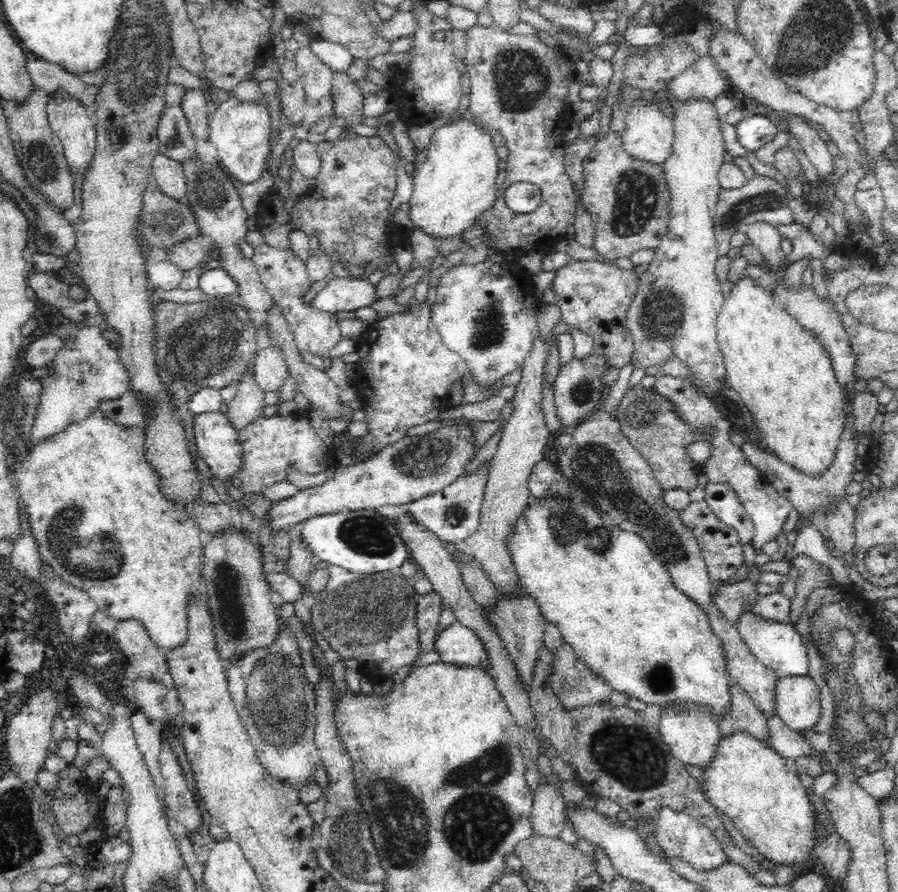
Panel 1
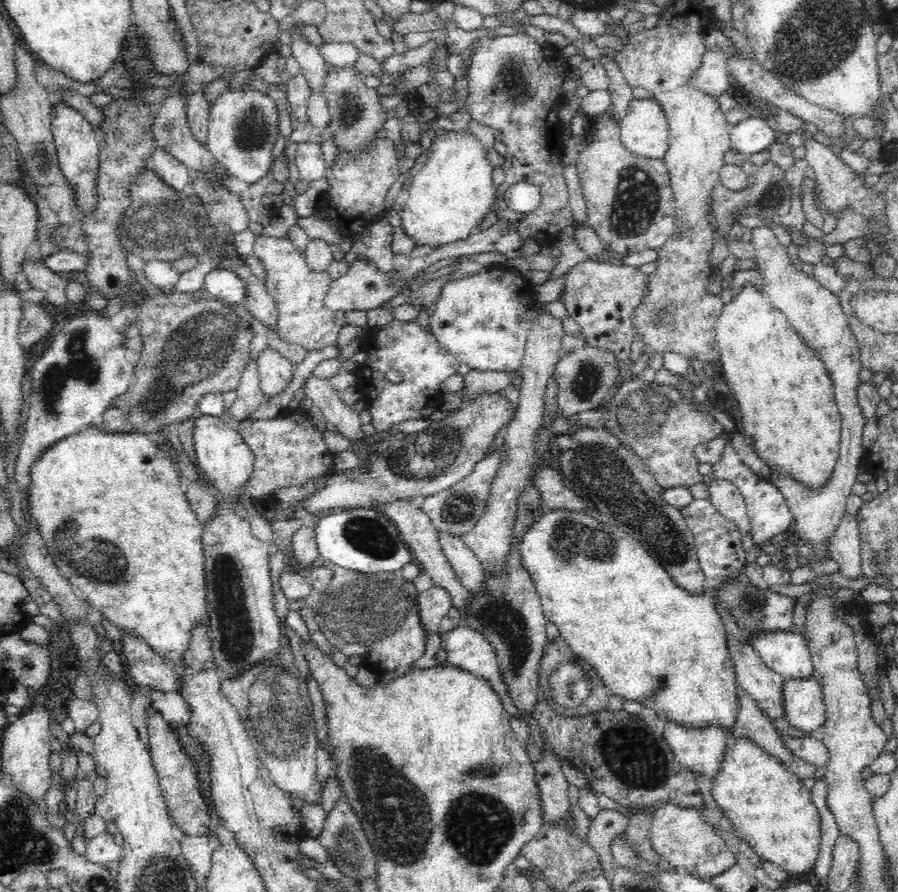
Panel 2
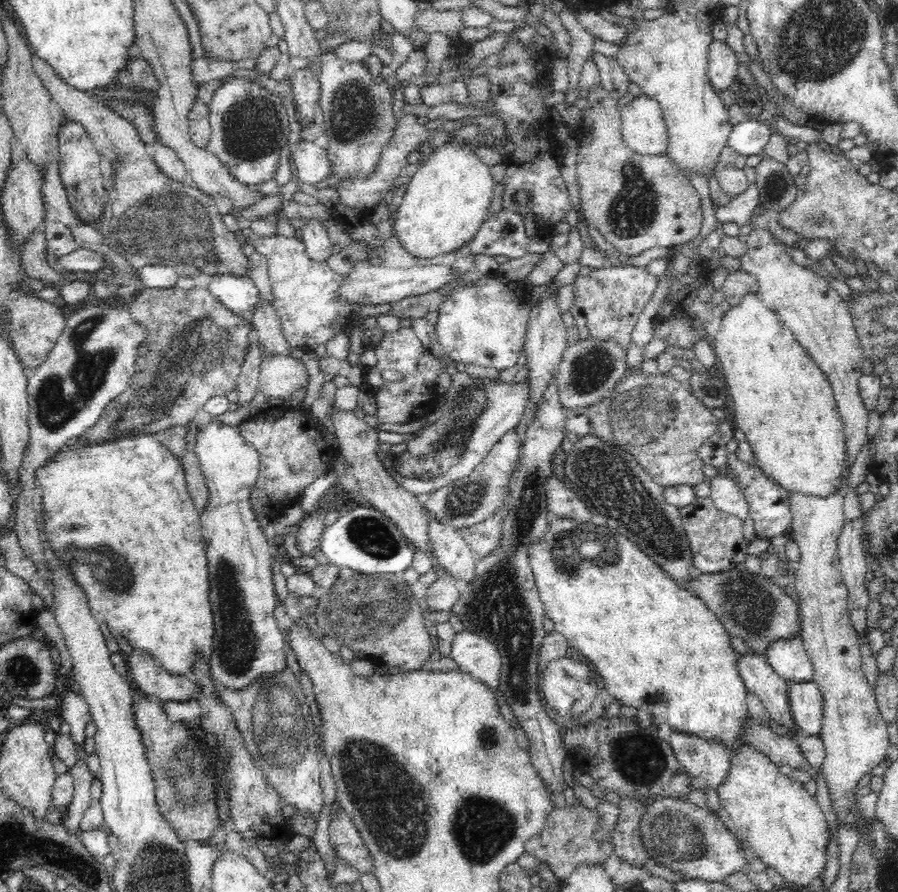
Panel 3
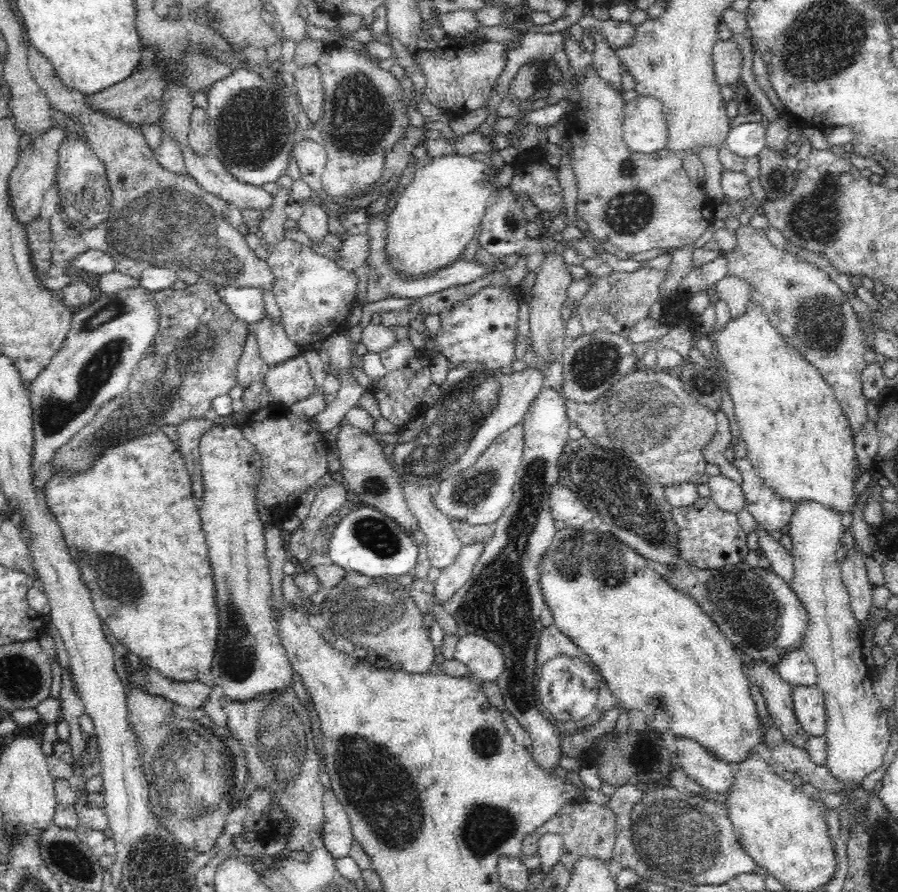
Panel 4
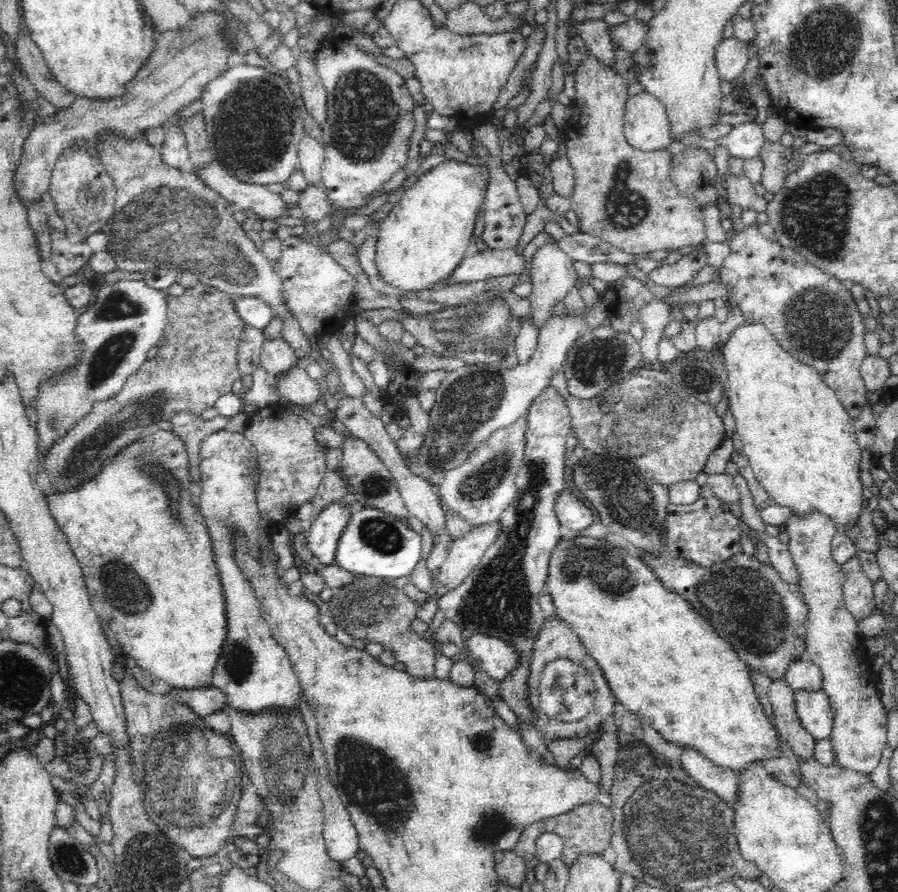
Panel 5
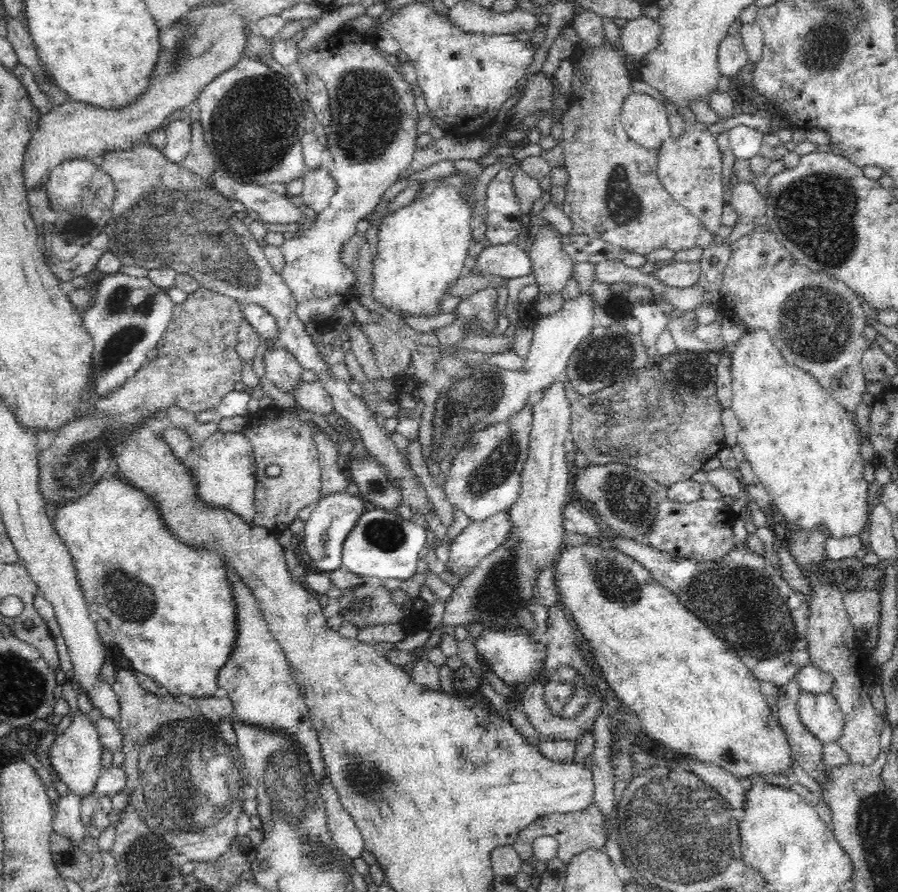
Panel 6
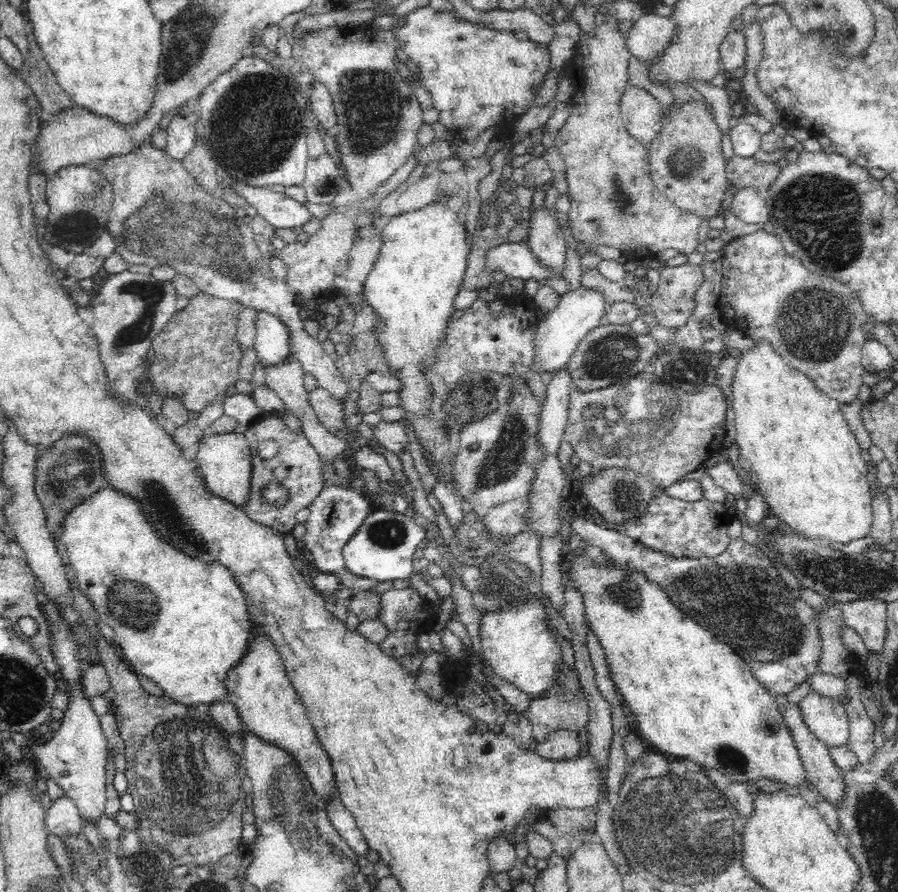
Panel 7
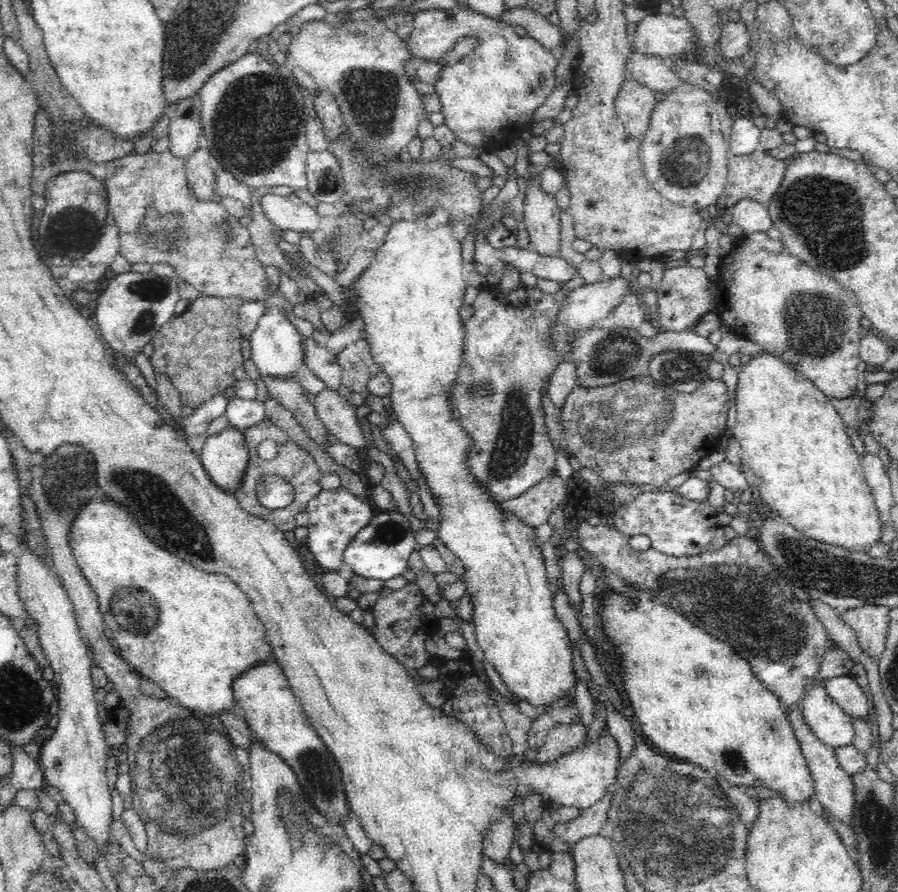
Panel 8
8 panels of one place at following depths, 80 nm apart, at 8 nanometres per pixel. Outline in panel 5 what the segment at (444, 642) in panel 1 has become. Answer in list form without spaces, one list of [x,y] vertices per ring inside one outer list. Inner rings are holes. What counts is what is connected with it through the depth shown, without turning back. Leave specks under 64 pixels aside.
[[[473,634],[466,640],[466,653],[458,653],[458,660],[469,662],[473,670],[482,670],[500,682],[508,678],[519,663],[519,650],[502,637]]]

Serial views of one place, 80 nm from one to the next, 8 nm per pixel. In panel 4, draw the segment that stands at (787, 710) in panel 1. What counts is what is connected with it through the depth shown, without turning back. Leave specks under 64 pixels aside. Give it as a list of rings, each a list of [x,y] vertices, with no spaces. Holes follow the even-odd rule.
[[[817,683],[810,686],[793,686],[793,709],[809,736],[824,736],[827,728],[825,696]]]

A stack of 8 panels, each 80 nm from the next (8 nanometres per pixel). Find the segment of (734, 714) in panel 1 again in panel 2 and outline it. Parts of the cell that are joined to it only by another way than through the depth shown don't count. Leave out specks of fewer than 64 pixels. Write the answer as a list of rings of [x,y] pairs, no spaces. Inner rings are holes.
[[[739,690],[738,697],[739,714],[729,739],[746,737],[770,755],[774,755],[781,763],[796,760],[797,757],[785,749],[773,721],[757,707],[755,700],[742,690]]]

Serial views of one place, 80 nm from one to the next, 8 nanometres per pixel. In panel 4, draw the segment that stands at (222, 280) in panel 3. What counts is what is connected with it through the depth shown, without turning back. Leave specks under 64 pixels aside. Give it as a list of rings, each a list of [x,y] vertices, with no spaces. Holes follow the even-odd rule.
[[[214,285],[214,287],[219,295],[222,296],[224,304],[227,304],[228,308],[240,320],[250,325],[256,325],[268,316],[266,309],[264,309],[264,300],[260,291],[232,286],[220,288],[220,286]]]

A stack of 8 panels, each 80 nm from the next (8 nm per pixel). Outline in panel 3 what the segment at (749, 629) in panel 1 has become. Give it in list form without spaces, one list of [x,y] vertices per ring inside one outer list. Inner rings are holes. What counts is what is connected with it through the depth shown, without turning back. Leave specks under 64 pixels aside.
[[[801,637],[778,639],[768,648],[768,664],[784,679],[792,683],[813,680],[814,667]]]

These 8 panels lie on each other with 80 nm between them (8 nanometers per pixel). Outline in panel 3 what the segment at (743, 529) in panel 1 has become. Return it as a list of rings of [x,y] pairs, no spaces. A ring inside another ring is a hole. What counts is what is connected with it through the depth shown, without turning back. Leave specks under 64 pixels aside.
[[[716,474],[708,480],[711,486],[709,498],[718,510],[742,521],[749,517],[749,505],[745,494],[734,479]]]

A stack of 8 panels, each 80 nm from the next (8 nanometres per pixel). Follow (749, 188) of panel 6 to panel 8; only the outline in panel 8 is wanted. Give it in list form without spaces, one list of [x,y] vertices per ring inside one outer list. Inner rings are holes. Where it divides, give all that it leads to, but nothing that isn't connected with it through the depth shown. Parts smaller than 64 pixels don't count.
[[[744,199],[736,203],[731,214],[733,222],[741,226],[745,234],[766,232],[773,226],[767,207],[753,202],[752,199]]]

